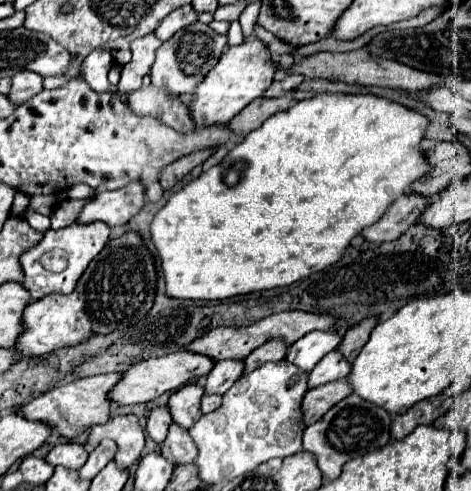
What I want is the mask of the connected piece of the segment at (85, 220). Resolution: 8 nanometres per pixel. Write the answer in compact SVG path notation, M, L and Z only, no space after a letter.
M132 181L130 185L118 191L102 191L92 201L88 201L76 223L88 225L94 221L102 221L110 227L128 223L140 209L144 207L144 187L140 181Z

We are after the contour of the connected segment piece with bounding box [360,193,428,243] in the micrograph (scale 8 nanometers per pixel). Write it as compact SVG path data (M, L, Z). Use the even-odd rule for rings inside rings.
M406 193L406 195L398 197L398 201L394 201L394 205L390 205L390 209L386 211L386 217L382 217L382 221L376 221L374 225L362 229L360 235L366 241L372 241L372 243L394 241L410 225L416 223L416 219L420 217L420 213L426 207L426 203L428 201L422 195Z

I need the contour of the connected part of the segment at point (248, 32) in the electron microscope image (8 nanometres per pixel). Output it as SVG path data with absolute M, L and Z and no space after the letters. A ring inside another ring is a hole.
M250 3L244 13L240 15L240 25L242 25L242 31L244 31L244 39L250 39L250 37L256 37L256 31L254 31L254 25L258 21L258 9L260 9L260 3Z

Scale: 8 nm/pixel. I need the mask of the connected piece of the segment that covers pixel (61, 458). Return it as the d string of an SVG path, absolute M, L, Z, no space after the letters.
M62 443L62 445L56 445L46 461L50 465L62 465L62 467L68 467L68 469L80 469L88 459L88 451L84 445L80 443Z

